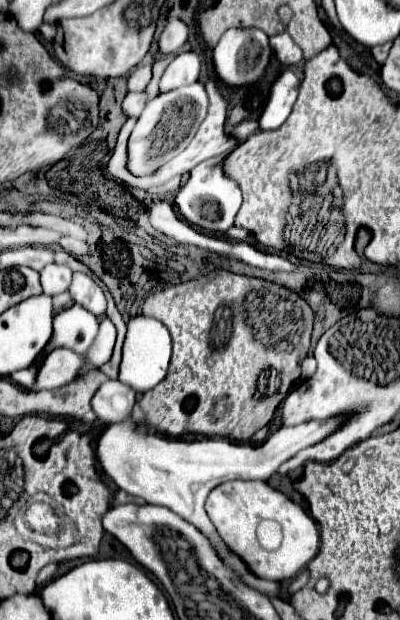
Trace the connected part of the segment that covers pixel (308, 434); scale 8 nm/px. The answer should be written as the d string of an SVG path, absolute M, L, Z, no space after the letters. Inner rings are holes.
M346 415L330 417L322 421L308 421L294 427L280 427L274 431L262 445L248 445L248 443L234 443L230 439L200 439L200 441L168 441L160 435L142 435L136 433L134 421L124 421L116 425L108 425L98 439L98 461L104 473L118 485L118 489L144 499L146 503L162 505L180 515L186 521L192 521L196 529L200 529L210 545L214 545L218 557L242 579L248 587L262 591L268 597L280 597L280 583L256 577L250 567L228 547L224 545L222 537L218 535L216 527L206 515L204 501L208 493L224 481L230 479L268 479L278 471L278 467L294 457L298 451L324 441L330 433L336 433L346 421Z

